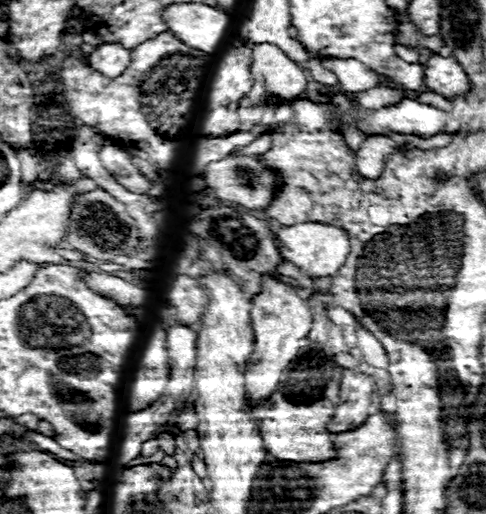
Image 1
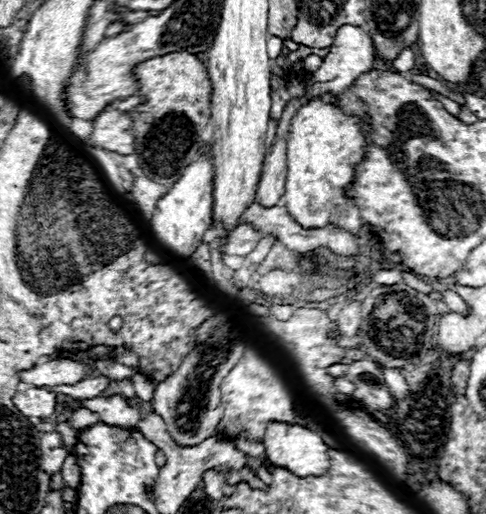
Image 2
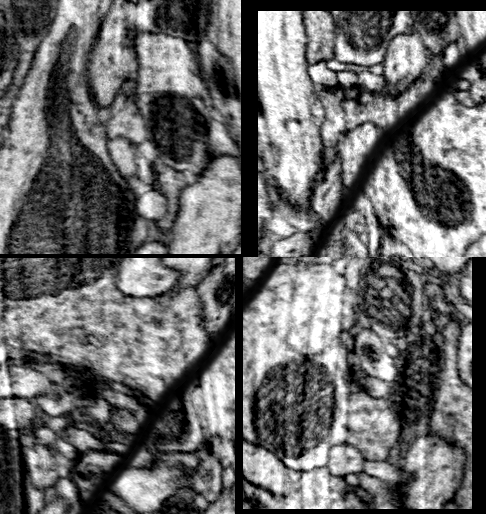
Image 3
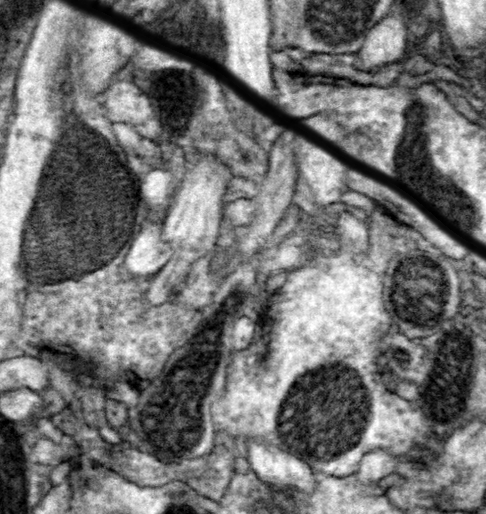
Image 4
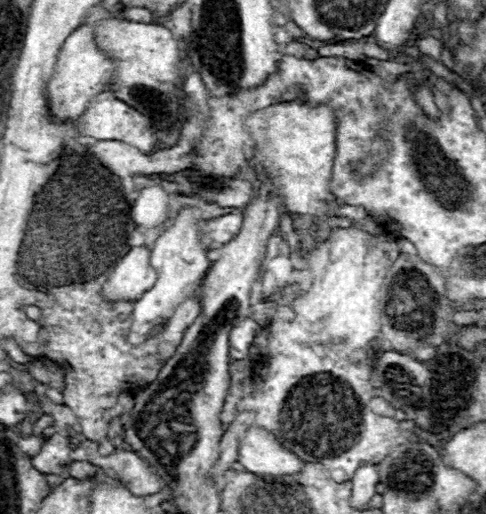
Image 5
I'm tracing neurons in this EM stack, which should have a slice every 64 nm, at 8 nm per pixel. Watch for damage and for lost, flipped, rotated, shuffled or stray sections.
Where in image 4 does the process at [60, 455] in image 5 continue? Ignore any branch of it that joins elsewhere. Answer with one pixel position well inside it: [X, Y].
[46, 455]

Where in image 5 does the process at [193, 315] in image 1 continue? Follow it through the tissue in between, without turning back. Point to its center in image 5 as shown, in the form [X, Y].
[214, 234]

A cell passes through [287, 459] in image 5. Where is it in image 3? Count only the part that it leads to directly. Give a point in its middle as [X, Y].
[257, 465]

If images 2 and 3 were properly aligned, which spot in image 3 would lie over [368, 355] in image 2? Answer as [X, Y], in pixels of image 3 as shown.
[366, 322]

